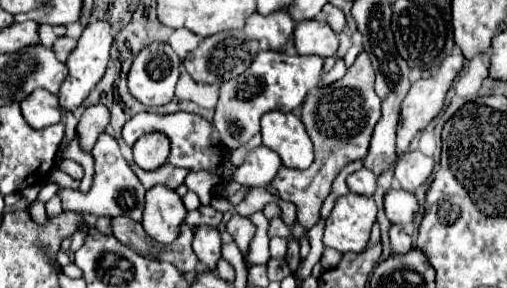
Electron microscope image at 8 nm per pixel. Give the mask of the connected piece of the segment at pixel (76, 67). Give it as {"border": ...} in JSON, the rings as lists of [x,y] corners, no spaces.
{"border":[[[97,20],[97,22],[89,22],[87,28],[83,30],[77,48],[69,54],[67,58],[67,68],[69,68],[69,76],[65,78],[65,82],[61,84],[61,90],[57,94],[59,98],[59,108],[65,112],[75,112],[81,108],[83,100],[89,96],[89,92],[97,86],[97,82],[103,78],[107,62],[109,62],[109,50],[113,44],[113,30],[107,22]]]}

